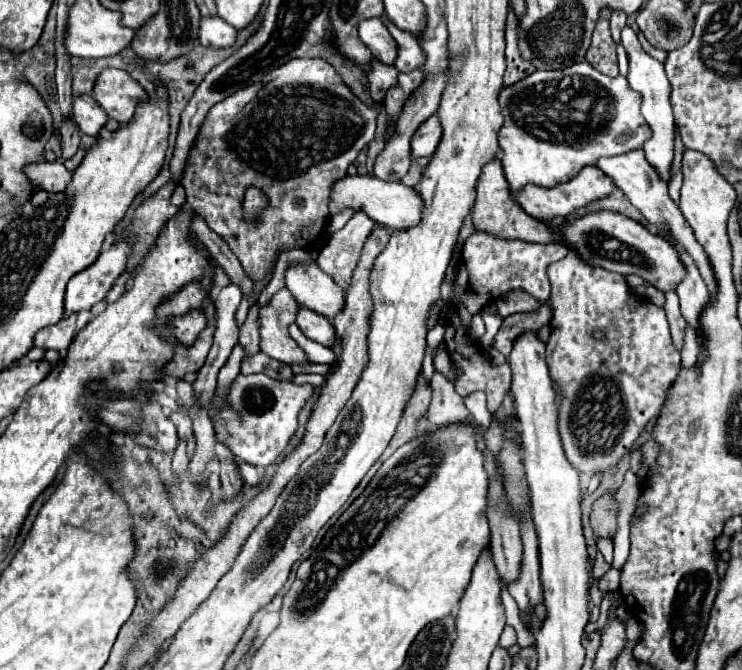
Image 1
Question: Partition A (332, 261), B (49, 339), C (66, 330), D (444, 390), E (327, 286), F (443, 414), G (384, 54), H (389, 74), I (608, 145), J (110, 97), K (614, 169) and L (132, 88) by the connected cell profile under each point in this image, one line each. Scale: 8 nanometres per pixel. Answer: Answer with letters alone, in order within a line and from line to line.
A
B C
D F
E
G
H
I
J L
K

